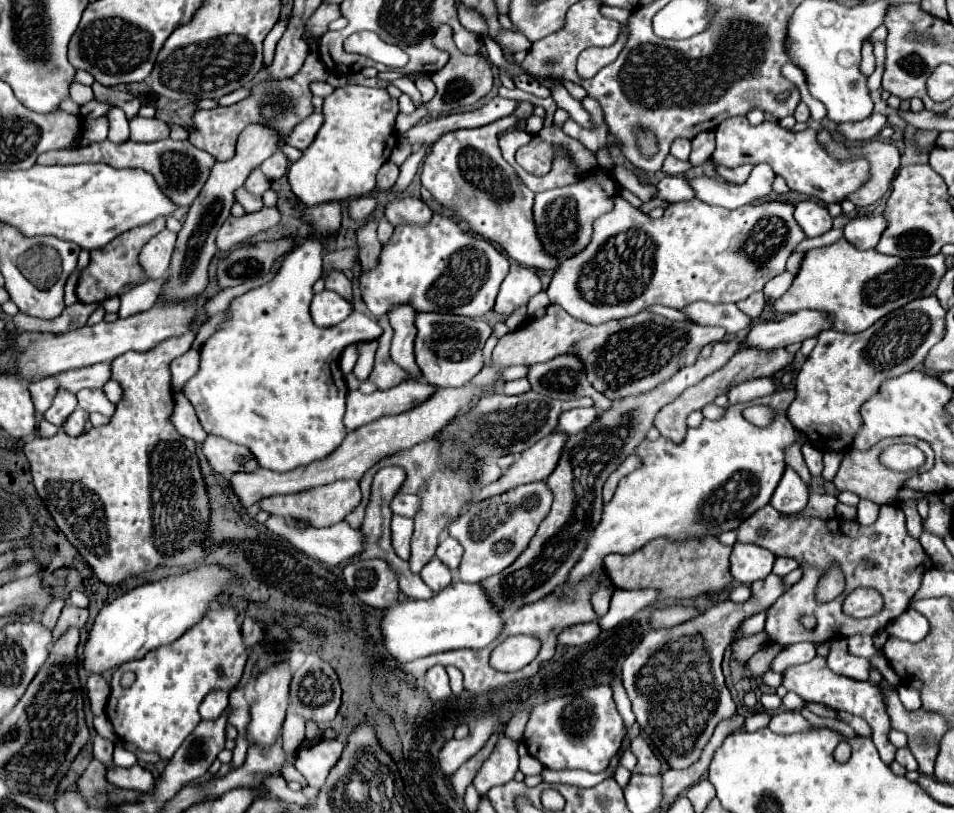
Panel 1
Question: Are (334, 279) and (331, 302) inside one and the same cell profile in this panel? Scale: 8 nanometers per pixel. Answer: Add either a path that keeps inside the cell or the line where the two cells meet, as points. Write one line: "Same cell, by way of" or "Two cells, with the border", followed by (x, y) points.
Two cells, with the border (325, 290), (335, 291), (335, 293), (338, 293), (341, 297), (343, 297), (343, 299), (346, 299), (353, 306)

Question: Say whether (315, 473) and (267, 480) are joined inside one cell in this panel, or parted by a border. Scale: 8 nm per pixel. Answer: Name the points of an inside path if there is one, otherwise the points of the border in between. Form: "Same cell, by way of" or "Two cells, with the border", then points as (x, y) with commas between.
Same cell, by way of (291, 483)

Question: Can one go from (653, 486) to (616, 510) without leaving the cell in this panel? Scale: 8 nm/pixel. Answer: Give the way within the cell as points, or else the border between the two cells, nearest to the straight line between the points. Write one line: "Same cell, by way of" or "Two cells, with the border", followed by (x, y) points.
Same cell, by way of (630, 499)

